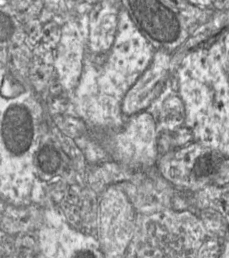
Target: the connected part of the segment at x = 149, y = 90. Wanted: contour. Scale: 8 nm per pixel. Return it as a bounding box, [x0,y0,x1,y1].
[121,49,171,117]

